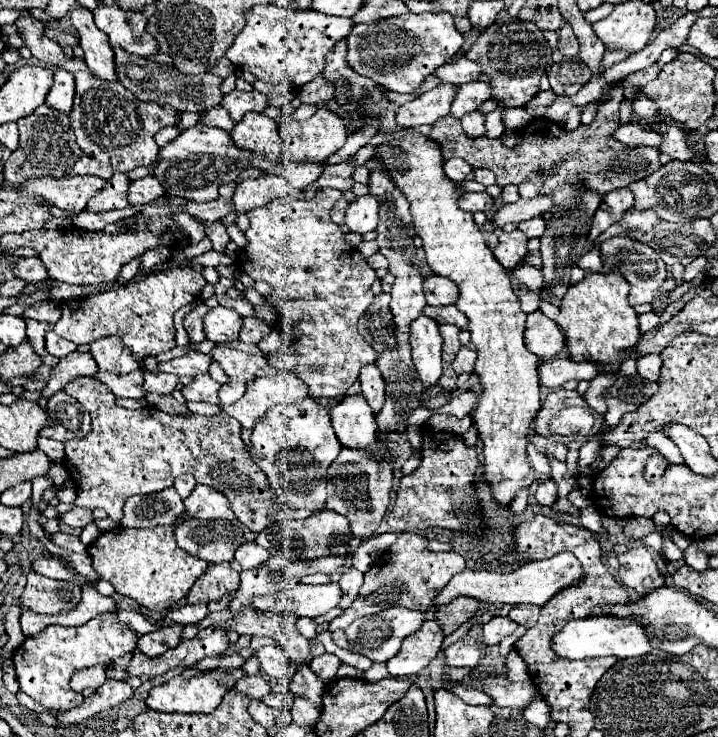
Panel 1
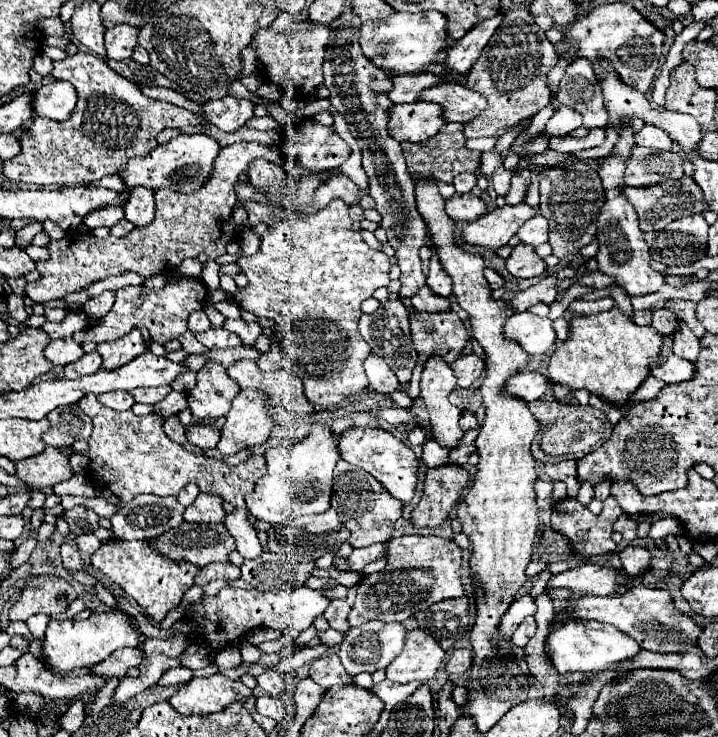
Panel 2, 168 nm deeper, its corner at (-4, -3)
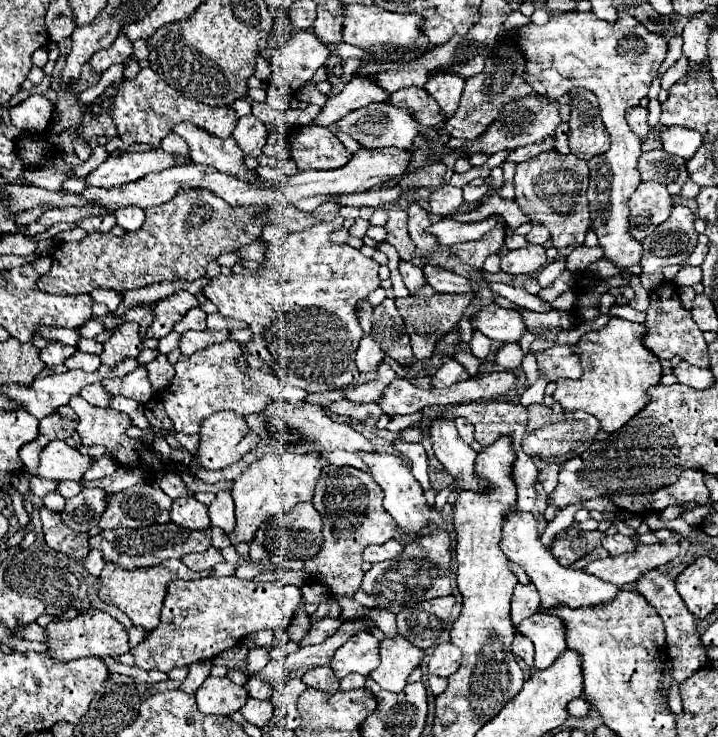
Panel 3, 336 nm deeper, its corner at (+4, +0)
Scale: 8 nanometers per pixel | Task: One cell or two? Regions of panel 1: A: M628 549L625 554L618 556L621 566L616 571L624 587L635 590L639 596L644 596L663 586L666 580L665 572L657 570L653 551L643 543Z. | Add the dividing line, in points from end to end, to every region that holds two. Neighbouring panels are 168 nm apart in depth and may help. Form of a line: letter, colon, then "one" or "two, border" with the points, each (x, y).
A: one

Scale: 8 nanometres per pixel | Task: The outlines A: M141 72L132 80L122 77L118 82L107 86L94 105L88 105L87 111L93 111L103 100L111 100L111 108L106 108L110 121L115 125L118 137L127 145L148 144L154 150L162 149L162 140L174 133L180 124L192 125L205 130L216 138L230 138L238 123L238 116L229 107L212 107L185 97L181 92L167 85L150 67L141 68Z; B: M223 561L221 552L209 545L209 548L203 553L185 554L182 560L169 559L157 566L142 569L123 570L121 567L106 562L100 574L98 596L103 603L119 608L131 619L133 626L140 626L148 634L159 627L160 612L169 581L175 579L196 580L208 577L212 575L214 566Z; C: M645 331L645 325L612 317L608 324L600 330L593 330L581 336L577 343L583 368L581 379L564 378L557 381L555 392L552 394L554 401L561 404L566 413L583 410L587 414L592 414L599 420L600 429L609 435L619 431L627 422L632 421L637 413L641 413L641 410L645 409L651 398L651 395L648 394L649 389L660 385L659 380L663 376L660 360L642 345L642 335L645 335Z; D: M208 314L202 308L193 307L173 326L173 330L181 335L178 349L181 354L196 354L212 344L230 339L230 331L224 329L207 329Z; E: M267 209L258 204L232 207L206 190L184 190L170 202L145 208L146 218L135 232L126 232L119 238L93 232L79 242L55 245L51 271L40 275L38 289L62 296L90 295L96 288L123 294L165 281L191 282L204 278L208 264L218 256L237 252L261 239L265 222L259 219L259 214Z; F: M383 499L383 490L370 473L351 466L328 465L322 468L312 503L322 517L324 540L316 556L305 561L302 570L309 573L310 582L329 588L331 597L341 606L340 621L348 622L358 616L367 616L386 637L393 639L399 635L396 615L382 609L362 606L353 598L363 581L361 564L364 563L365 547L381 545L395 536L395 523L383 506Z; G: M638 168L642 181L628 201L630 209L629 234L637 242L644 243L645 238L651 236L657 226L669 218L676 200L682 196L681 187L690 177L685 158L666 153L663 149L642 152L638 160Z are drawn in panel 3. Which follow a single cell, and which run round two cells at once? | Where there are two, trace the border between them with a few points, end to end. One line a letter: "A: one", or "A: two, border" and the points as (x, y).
A: one
B: two, border (181, 561), (195, 570), (211, 569)
C: one
D: two, border (206, 329), (187, 330), (179, 334)
E: one
F: one
G: two, border (642, 181), (653, 180), (660, 183), (675, 200)

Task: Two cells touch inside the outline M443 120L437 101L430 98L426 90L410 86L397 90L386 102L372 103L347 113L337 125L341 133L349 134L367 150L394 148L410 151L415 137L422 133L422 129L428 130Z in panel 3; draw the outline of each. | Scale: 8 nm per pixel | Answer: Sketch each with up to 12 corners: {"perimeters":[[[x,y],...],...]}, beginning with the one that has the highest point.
{"perimeters":[[[419,87],[401,88],[386,103],[409,110],[421,129],[444,120],[437,101]],[[386,102],[337,125],[367,150],[410,151],[422,133],[409,110]]]}

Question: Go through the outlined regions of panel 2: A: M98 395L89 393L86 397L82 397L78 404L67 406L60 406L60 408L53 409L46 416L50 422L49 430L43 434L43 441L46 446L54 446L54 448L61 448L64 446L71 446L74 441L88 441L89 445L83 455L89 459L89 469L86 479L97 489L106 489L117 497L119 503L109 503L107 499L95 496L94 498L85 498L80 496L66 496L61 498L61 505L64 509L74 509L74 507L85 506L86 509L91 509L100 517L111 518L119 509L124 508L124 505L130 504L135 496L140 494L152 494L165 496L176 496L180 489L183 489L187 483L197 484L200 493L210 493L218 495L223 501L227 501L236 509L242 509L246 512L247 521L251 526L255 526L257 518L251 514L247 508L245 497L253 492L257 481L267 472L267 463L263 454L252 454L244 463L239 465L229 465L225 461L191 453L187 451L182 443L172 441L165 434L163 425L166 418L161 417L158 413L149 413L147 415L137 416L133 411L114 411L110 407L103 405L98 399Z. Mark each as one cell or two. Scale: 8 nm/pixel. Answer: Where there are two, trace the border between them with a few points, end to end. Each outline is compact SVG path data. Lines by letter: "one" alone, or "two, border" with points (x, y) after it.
A: two, border (78, 403), (78, 406), (92, 423), (88, 440)

